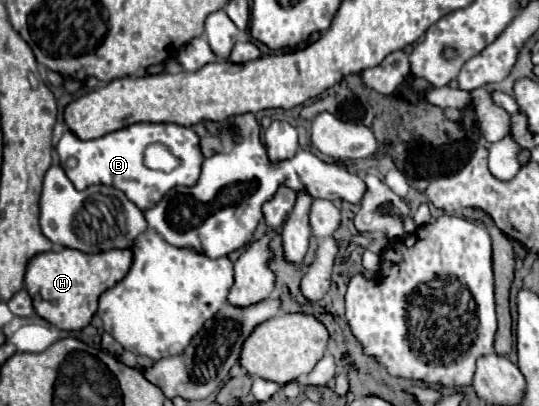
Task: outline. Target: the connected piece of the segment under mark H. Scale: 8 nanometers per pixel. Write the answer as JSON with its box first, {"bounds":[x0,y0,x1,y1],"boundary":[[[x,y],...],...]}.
{"bounds":[25,248,131,330],"boundary":[[[73,248],[43,252],[31,258],[25,274],[25,288],[33,298],[35,312],[59,330],[81,330],[97,312],[99,296],[115,286],[131,268],[131,248],[113,248],[111,252],[85,254]]]}

